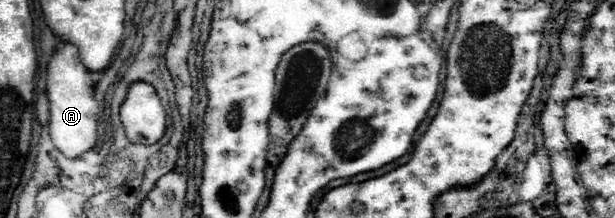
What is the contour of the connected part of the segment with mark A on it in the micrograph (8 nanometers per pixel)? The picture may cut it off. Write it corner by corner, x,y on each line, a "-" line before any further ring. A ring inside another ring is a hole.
64,45
58,49
48,63
48,101
50,101
50,139
56,149
68,157
78,159
98,143
98,103
94,99
94,87
98,77
82,65
78,49

